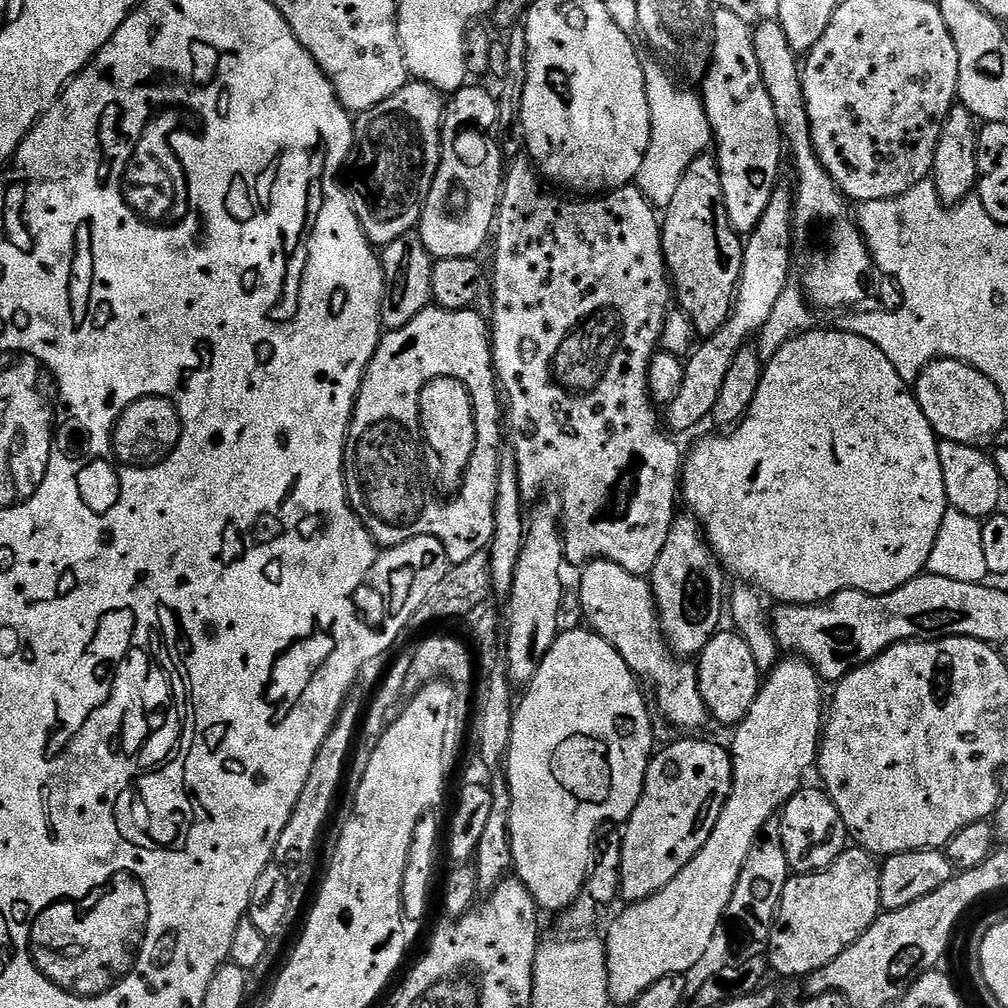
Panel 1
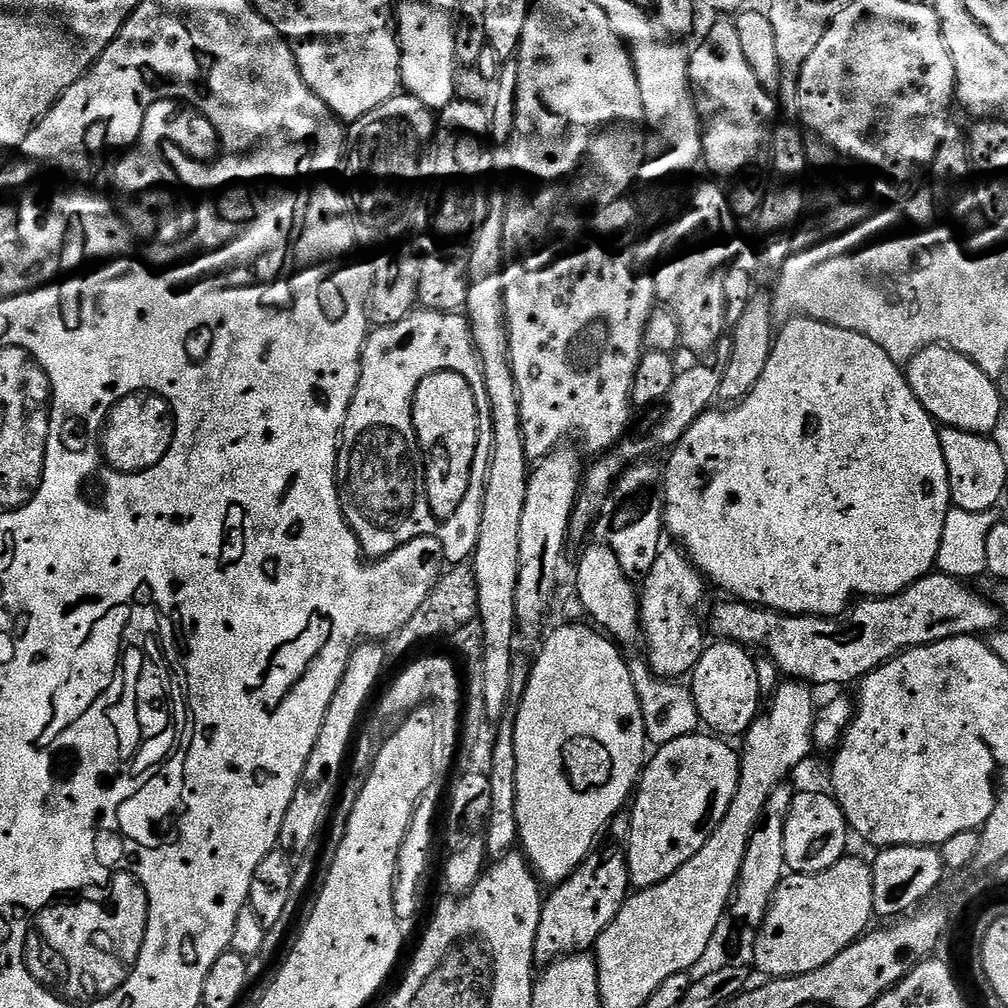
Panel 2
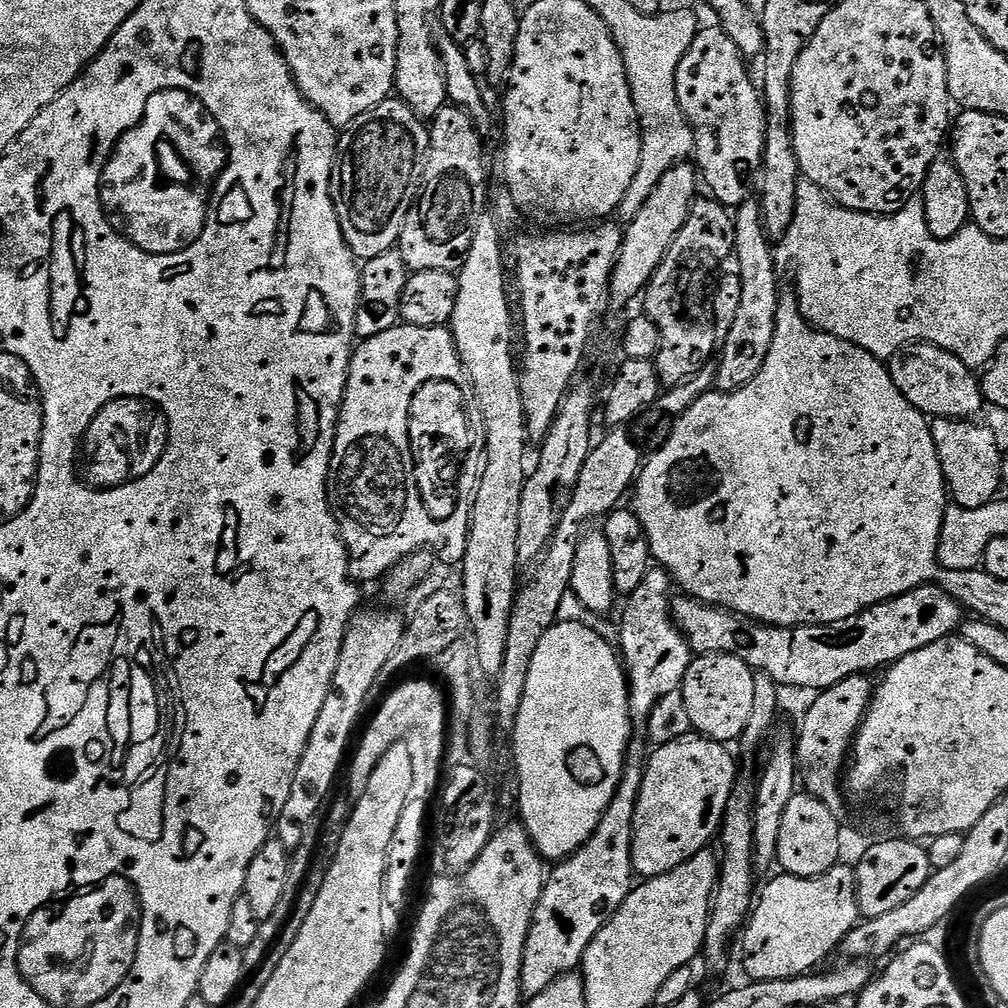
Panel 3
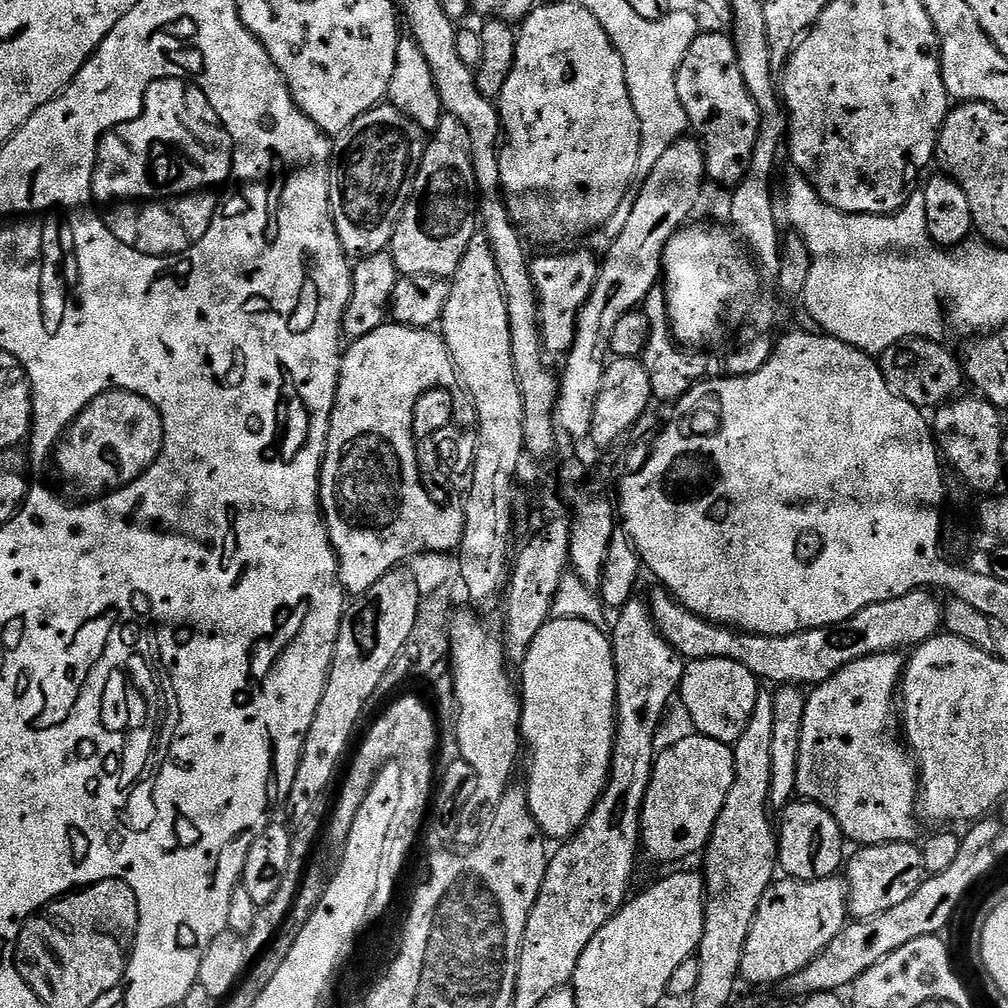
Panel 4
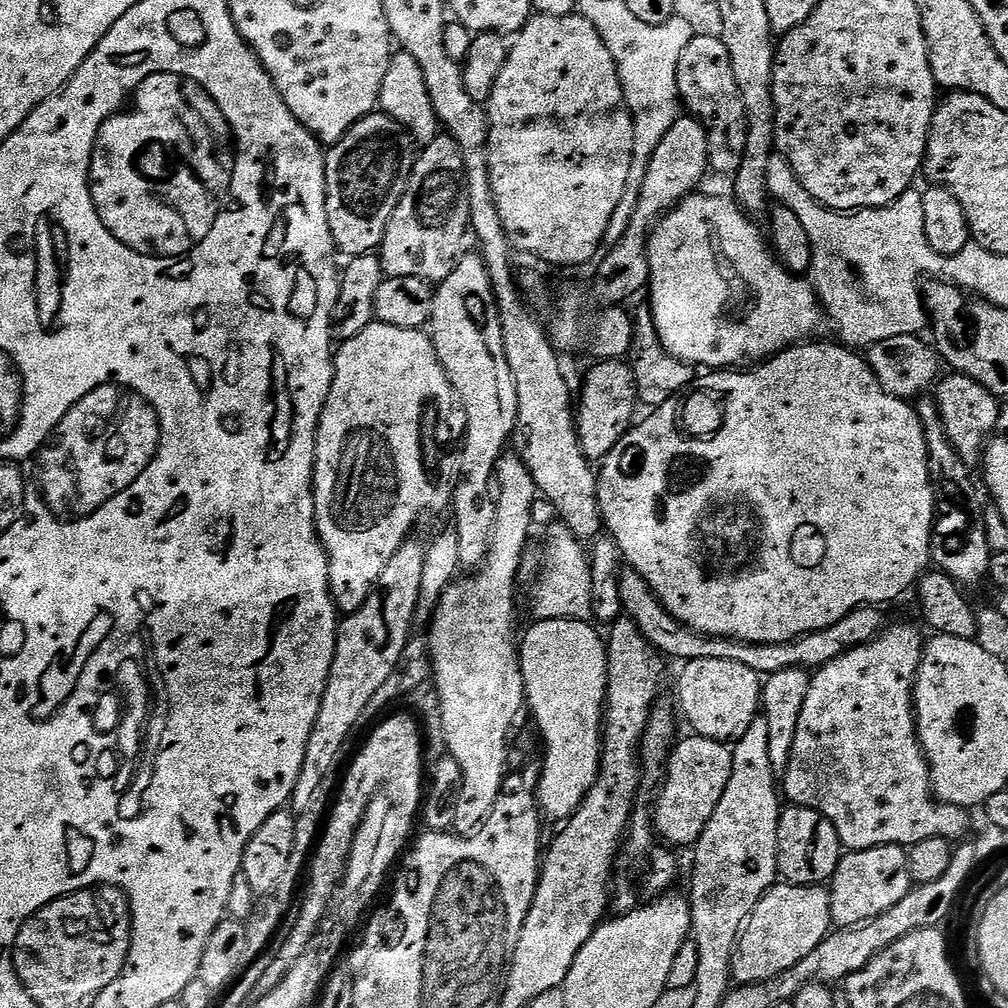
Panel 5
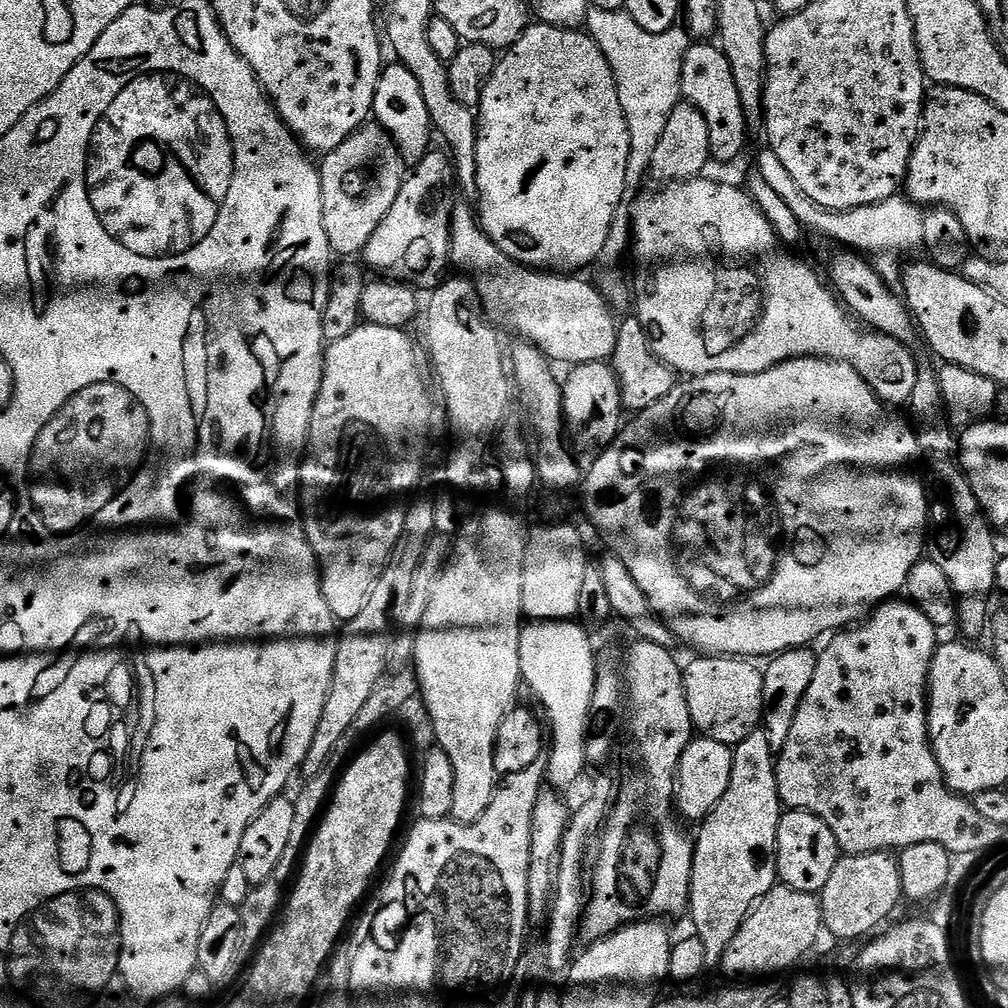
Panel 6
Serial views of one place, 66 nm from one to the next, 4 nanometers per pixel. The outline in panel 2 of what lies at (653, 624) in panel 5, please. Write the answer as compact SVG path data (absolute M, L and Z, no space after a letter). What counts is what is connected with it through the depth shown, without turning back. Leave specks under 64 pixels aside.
M929 574L897 596L861 599L851 610L835 618L787 616L772 608L743 602L716 604L712 608L710 632L721 641L740 644L749 650L764 647L763 655L771 658L776 669L793 681L809 686L855 685L909 648L924 647L955 636L979 637L997 631L1002 619L999 607L991 599L983 600L968 587L955 576Z

